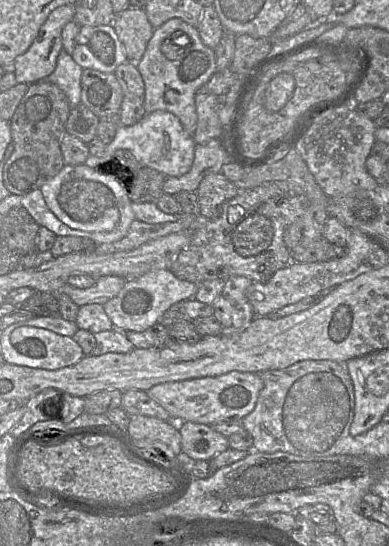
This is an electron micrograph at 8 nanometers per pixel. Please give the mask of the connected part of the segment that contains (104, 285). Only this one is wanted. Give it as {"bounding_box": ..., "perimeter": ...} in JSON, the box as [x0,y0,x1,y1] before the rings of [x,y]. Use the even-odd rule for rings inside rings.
{"bounding_box":[61,276,126,307],"perimeter":[[[102,276],[96,278],[90,288],[80,289],[66,284],[61,292],[67,294],[79,307],[86,304],[104,305],[118,295],[126,282],[126,279],[119,276]]]}

